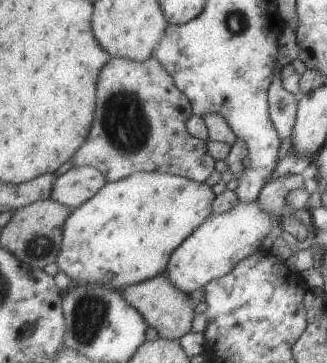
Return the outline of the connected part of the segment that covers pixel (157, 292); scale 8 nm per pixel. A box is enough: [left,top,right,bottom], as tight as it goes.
[121,275,195,340]

